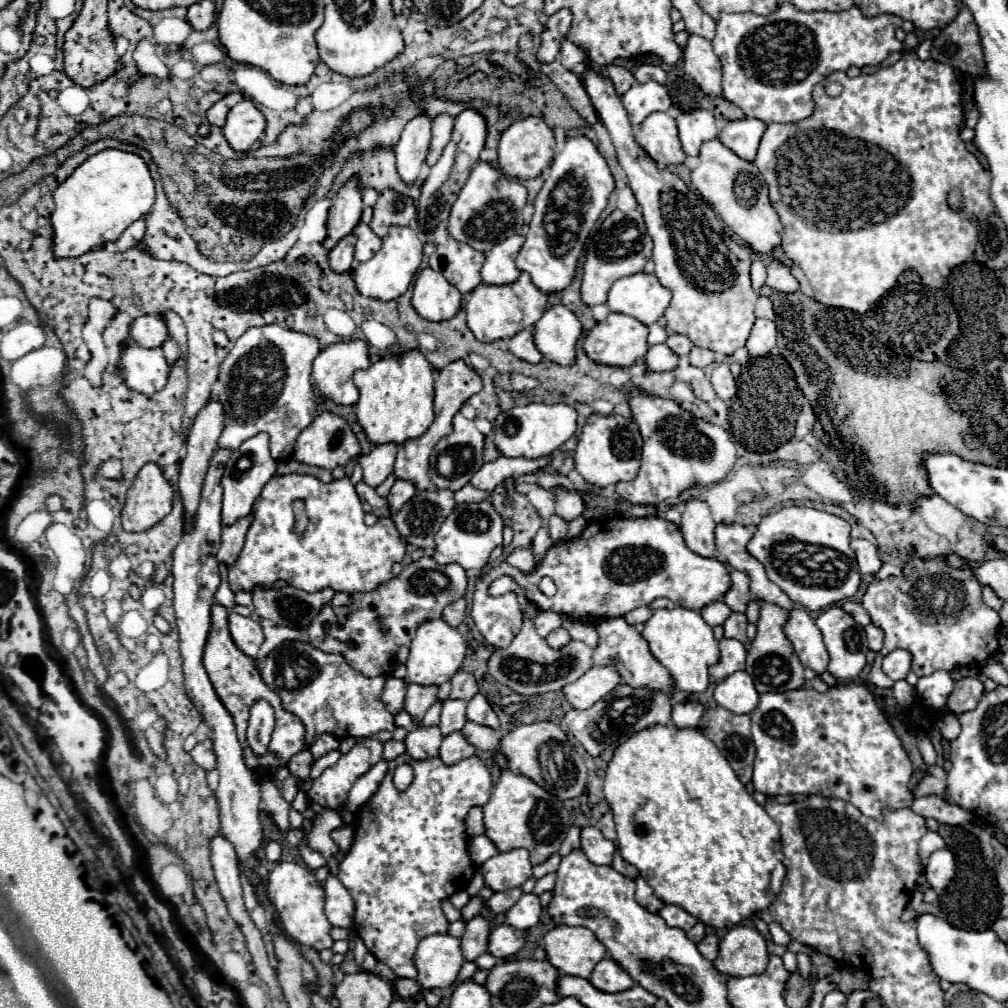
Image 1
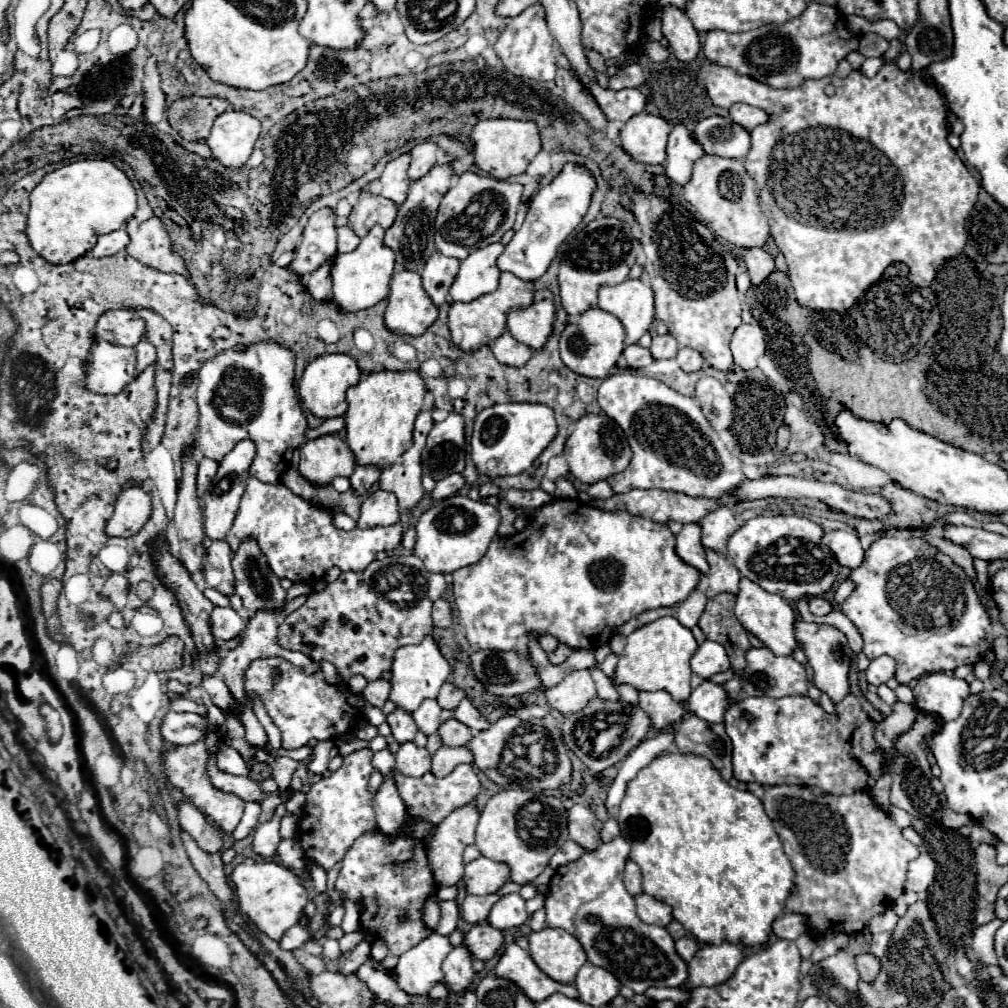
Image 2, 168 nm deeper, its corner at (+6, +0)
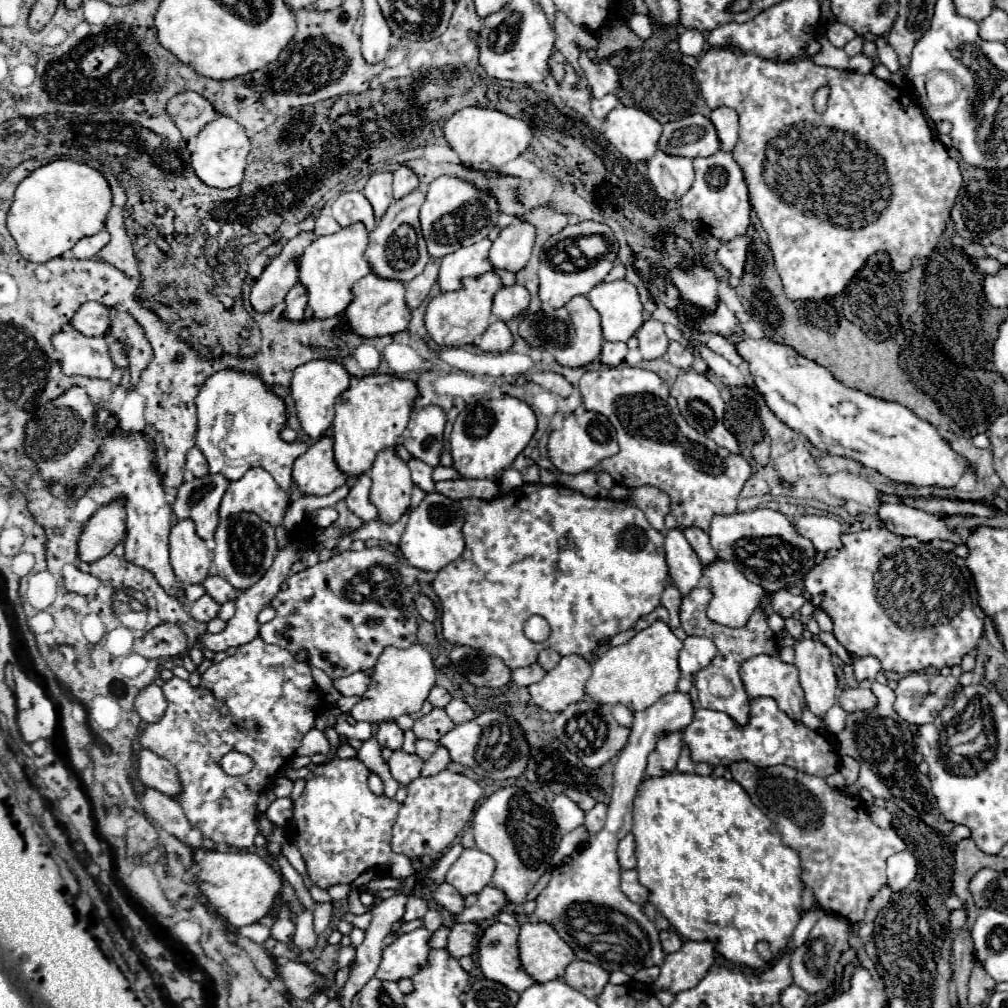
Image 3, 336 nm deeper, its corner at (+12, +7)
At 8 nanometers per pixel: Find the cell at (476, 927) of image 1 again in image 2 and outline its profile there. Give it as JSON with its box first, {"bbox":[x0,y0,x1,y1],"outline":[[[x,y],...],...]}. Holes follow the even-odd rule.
{"bbox":[443,946,475,996],"outline":[[[457,946],[443,960],[443,984],[451,996],[463,994],[473,984],[475,972],[471,970],[471,956],[465,946]]]}

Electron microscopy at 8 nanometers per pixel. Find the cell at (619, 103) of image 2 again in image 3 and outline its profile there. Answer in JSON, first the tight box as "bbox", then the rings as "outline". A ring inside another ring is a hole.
{"bbox":[591,93,621,119],"outline":[[[609,93],[607,97],[593,99],[593,101],[591,101],[591,111],[593,111],[593,115],[595,115],[595,117],[605,119],[605,117],[607,117],[607,113],[609,113],[611,109],[615,109],[619,103],[621,103],[621,101],[619,101],[619,97],[617,97],[617,95],[613,95],[613,93]]]}

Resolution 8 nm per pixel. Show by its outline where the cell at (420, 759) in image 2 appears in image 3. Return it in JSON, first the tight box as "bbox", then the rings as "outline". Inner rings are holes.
{"bbox":[389,749,423,787],"outline":[[[395,749],[391,759],[389,759],[389,769],[391,775],[397,783],[401,783],[403,787],[409,785],[413,779],[419,777],[419,771],[423,767],[423,759],[419,755],[411,755],[405,753],[403,749]]]}

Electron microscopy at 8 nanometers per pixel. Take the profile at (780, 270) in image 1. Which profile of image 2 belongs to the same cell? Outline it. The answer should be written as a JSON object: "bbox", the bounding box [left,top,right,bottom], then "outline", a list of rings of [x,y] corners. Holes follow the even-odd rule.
{"bbox":[743,248,775,284],"outline":[[[761,248],[745,250],[743,260],[745,260],[747,272],[749,272],[751,284],[761,284],[765,280],[765,276],[769,276],[769,272],[775,270],[773,258],[765,250],[761,250]]]}

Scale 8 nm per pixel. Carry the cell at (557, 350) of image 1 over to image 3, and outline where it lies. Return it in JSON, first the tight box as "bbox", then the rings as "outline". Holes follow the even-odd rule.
{"bbox":[493,285,531,321],"outline":[[[523,285],[503,287],[495,293],[493,299],[493,315],[497,315],[501,321],[511,321],[513,317],[521,315],[531,301],[531,293]]]}

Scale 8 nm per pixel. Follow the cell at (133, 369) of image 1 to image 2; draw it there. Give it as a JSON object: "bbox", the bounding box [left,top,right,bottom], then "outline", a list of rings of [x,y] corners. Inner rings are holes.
{"bbox":[85,340,137,394],"outline":[[[95,340],[91,358],[87,360],[85,388],[95,394],[117,394],[125,384],[137,378],[135,350],[115,346],[105,340]]]}

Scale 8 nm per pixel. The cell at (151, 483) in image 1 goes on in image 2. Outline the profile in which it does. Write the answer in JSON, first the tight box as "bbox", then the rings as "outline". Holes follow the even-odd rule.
{"bbox":[105,482,151,538],"outline":[[[129,482],[115,502],[115,512],[107,520],[105,534],[129,538],[137,534],[151,516],[151,498],[135,482]]]}

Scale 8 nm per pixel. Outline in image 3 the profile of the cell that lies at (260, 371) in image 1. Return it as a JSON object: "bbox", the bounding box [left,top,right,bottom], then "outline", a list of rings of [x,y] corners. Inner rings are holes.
{"bbox":[195,369,303,493],"outline":[[[221,369],[207,377],[207,381],[201,385],[201,391],[195,397],[195,407],[197,407],[197,447],[209,461],[211,473],[219,473],[231,481],[237,481],[243,477],[247,469],[261,467],[271,477],[285,489],[287,493],[291,491],[291,467],[293,461],[303,453],[297,449],[297,443],[285,443],[279,437],[279,431],[287,425],[287,407],[281,397],[277,397],[271,387],[259,377],[259,373],[251,371],[237,371],[237,369]]]}

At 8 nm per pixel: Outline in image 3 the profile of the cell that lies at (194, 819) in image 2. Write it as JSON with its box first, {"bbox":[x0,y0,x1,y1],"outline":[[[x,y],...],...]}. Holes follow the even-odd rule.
{"bbox":[137,749,179,799],"outline":[[[141,749],[137,757],[137,769],[145,787],[157,789],[171,799],[179,799],[179,773],[167,759],[161,759],[155,753]]]}

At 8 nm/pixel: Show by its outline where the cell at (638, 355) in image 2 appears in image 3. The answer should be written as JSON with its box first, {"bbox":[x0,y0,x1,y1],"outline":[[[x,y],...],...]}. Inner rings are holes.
{"bbox":[601,343,627,367],"outline":[[[603,343],[603,353],[601,353],[601,363],[605,365],[611,365],[611,367],[617,367],[625,361],[625,355],[627,355],[627,345],[625,343]]]}

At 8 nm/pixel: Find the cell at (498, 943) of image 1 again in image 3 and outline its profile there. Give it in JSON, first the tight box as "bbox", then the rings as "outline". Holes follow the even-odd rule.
{"bbox":[447,923,477,959],"outline":[[[455,923],[449,933],[447,951],[457,959],[463,955],[471,955],[475,949],[475,937],[477,937],[475,923]]]}

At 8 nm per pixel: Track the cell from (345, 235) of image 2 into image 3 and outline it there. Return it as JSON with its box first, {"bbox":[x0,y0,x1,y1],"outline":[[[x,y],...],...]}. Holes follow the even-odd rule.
{"bbox":[315,215,341,235],"outline":[[[319,215],[315,221],[315,233],[319,235],[331,235],[331,233],[337,233],[339,229],[341,225],[331,215]]]}

